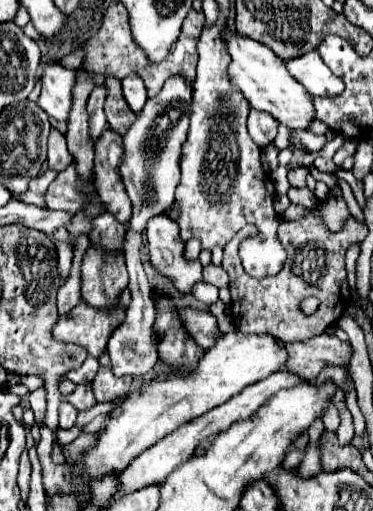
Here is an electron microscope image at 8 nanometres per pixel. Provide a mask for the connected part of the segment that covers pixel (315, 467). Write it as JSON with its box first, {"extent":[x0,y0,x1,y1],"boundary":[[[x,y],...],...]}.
{"extent":[297,420,325,478],"boundary":[[[323,420],[313,422],[313,426],[309,428],[309,444],[307,444],[305,458],[301,460],[301,464],[297,468],[297,476],[311,478],[311,476],[315,476],[315,474],[319,474],[323,470],[321,458],[319,458],[319,438],[321,438],[323,430],[325,430]]]}

